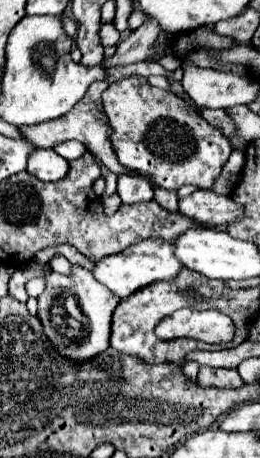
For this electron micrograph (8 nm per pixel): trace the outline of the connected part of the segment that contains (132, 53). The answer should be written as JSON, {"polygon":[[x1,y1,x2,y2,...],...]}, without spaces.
{"polygon":[[149,17,145,25,141,25,137,31,133,31,125,41,117,45,117,53,103,61,101,65,105,67,115,67,115,65,129,65,129,63,139,63,147,61,153,57,155,51,155,37,159,33,159,25,155,19]]}

